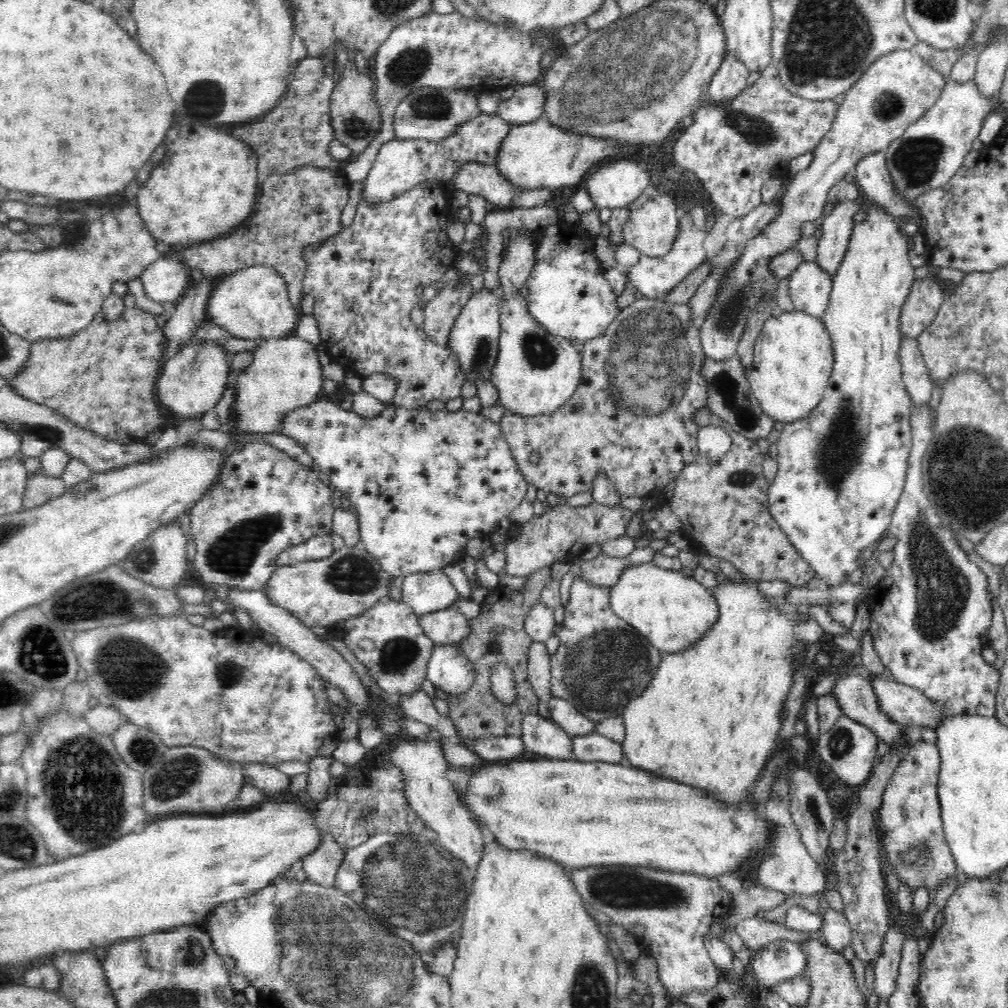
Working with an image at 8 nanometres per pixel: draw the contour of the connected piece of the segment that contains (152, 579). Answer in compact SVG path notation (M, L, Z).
M179 522L156 526L144 540L136 543L120 564L128 574L158 588L173 589L182 582L189 564L186 557L186 536Z

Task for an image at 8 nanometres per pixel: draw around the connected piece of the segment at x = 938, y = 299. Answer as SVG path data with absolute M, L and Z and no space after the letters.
M929 275L924 280L915 280L909 296L902 306L899 332L902 337L917 336L936 318L945 294L942 286Z

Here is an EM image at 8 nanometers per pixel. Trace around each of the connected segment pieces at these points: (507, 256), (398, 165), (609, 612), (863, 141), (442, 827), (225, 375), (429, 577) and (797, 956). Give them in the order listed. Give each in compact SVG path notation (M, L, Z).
M517 229L516 234L510 235L510 244L502 252L499 271L501 329L495 363L490 370L490 383L498 391L499 404L506 412L524 417L552 414L574 394L581 382L578 345L567 338L548 333L530 315L527 298L522 298L518 293L520 288L525 287L535 266L536 244L525 235L532 231Z
M481 112L475 117L468 118L467 121L460 122L459 126L456 126L454 134L448 134L447 137L440 138L439 141L430 141L428 139L390 139L388 142L380 145L376 160L372 163L367 177L363 180L362 200L367 204L396 200L404 191L414 189L422 182L443 182L454 179L460 166L464 166L468 162L479 162L483 166L495 166L500 146L502 146L502 142L507 137L511 127L512 124L500 118L500 116Z
M574 576L568 603L563 608L565 617L562 629L556 632L560 646L551 655L551 694L567 700L584 717L595 722L621 717L624 707L644 692L653 677L648 672L658 670L661 661L661 652L638 629L614 613L610 606L610 590L606 586L594 585L588 579Z
M898 49L872 62L851 89L845 92L842 104L837 106L832 128L813 149L809 165L789 177L787 191L779 200L779 213L771 223L762 227L756 238L746 242L742 256L738 257L732 270L725 274L724 284L719 288L716 302L706 320L699 322L701 347L707 358L732 358L748 320L765 302L764 298L774 293L780 282L769 268L773 258L795 248L803 237L800 231L802 222L814 222L822 216L826 202L830 201L829 190L832 186L853 172L856 164L868 154L886 151L892 140L902 136L908 126L934 106L944 85L944 74L928 66L928 62L920 58L914 49Z
M430 728L431 738L428 741L404 737L397 742L394 751L390 753L390 762L394 763L405 777L405 794L412 810L424 822L426 828L434 830L437 834L436 843L444 850L449 850L452 856L460 859L464 864L474 871L482 861L485 852L485 844L480 829L471 818L471 812L457 802L456 789L452 787L454 766L442 753L440 742L444 736Z
M194 340L186 343L182 346L174 356L169 358L163 365L162 374L157 382L158 398L163 404L164 408L173 412L176 416L179 416L186 420L199 419L208 410L214 410L218 400L220 400L222 394L228 387L230 381L229 373L232 370L229 353L221 346L218 341L215 340Z
M432 570L428 573L409 574L399 579L399 585L402 588L401 601L407 604L418 617L452 607L460 600L460 596L456 589L454 589L450 578L439 570Z
M774 941L753 954L752 970L762 987L775 987L784 980L802 976L808 964L808 955L797 942Z

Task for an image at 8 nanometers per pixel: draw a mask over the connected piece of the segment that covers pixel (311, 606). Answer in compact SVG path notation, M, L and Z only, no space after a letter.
M362 545L342 547L324 558L278 568L269 578L266 591L271 602L287 610L307 627L332 626L338 621L354 618L387 598L388 582L396 576L380 567Z

